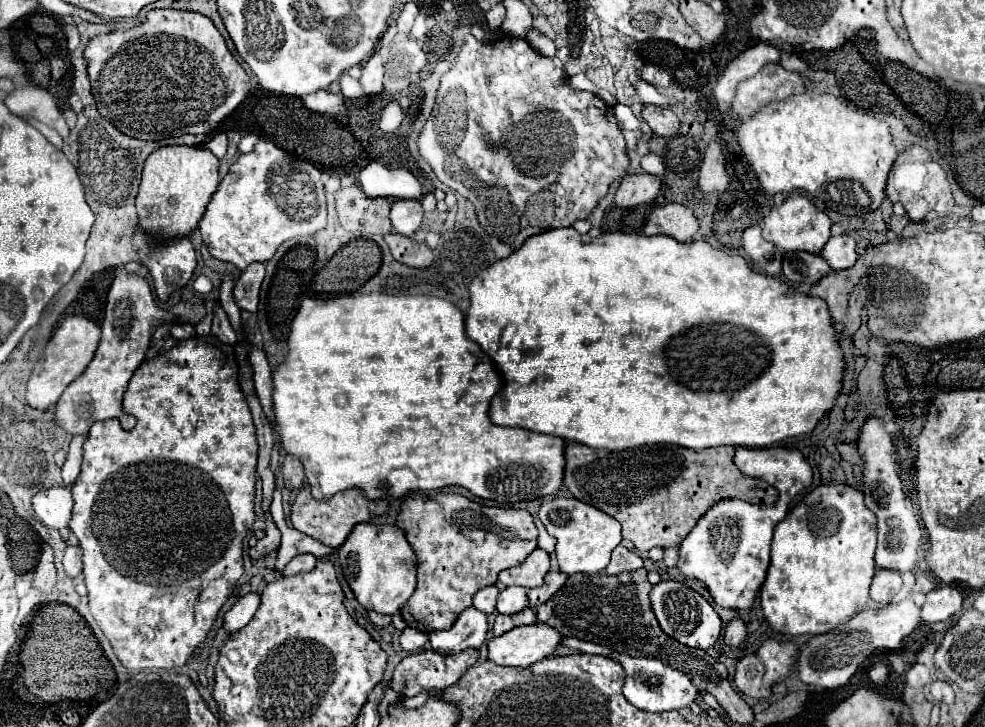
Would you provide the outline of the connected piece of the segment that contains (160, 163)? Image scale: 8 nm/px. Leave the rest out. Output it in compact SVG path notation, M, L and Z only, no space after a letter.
M167 145L155 149L145 161L137 193L139 225L161 239L189 235L203 217L217 185L219 159L209 149L197 145Z

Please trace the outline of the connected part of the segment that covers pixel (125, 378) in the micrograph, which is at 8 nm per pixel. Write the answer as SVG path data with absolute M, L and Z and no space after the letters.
M119 273L107 295L105 319L101 325L101 341L93 361L85 371L63 391L55 403L55 423L69 435L85 435L95 421L118 418L125 430L131 430L136 419L123 413L122 399L133 371L143 363L153 331L174 315L161 309L151 295L149 283L141 275Z

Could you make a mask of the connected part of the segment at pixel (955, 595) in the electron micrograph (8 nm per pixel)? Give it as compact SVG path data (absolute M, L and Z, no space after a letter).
M939 585L925 595L921 617L925 621L945 621L961 609L963 595L951 585Z

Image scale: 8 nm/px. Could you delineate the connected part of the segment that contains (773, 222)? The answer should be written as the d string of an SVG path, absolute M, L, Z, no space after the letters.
M793 195L783 205L773 207L771 213L765 217L765 221L763 221L763 237L767 241L771 241L781 251L819 253L823 249L823 245L827 243L827 239L831 237L829 227L831 227L831 221L823 211L819 211L809 199Z

